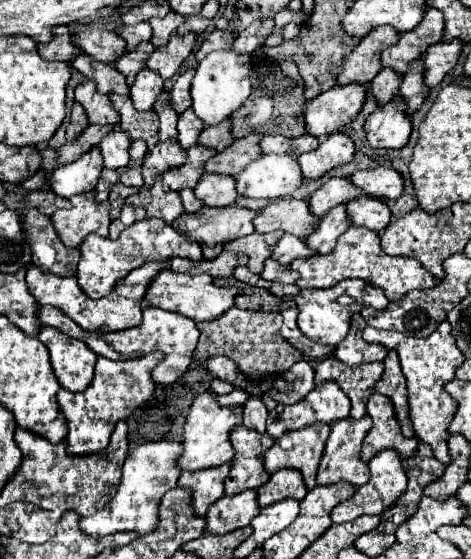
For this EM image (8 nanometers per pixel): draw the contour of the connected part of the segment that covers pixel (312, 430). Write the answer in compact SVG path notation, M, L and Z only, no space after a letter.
M314 423L278 437L272 449L268 449L264 455L266 471L276 473L280 469L298 469L304 475L306 487L312 489L316 485L316 471L328 435L330 425Z

